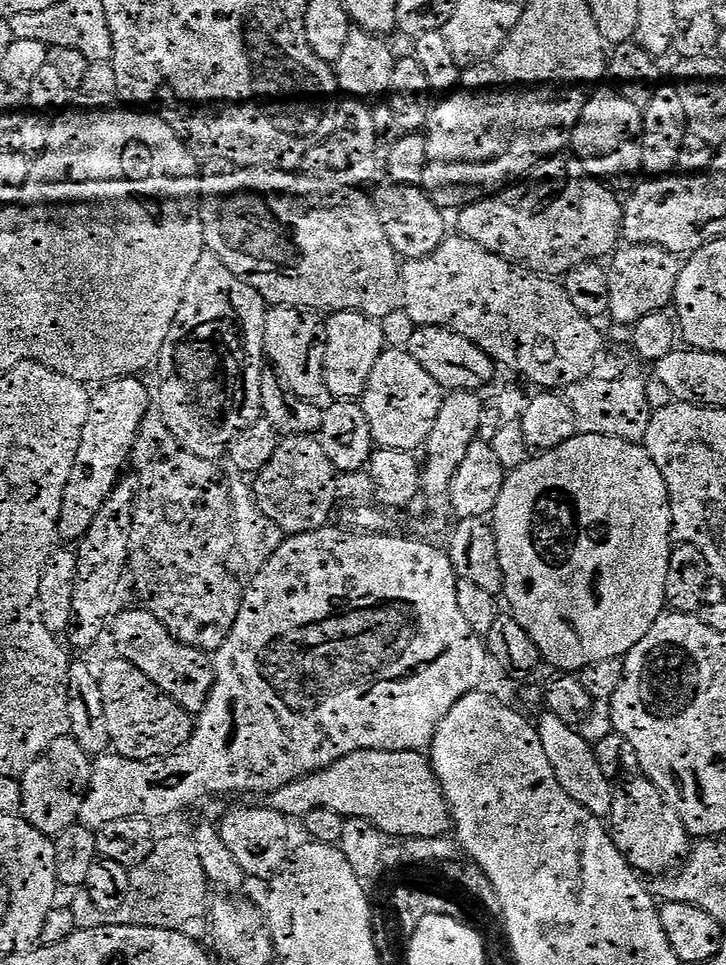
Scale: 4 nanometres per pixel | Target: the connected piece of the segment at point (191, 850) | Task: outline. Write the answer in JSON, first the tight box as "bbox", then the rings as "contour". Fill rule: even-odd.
{"bbox":[70,835,210,938],"contour":[[[191,835],[188,836],[172,836],[168,841],[161,843],[154,850],[154,854],[150,854],[150,858],[146,858],[146,862],[142,862],[137,868],[131,869],[132,874],[132,893],[126,902],[126,906],[122,906],[122,910],[114,910],[107,913],[103,917],[98,910],[98,906],[94,906],[94,898],[90,898],[90,894],[86,890],[76,890],[71,893],[72,901],[70,907],[74,914],[74,922],[77,929],[81,928],[99,928],[101,923],[106,926],[126,926],[127,924],[141,924],[147,928],[169,928],[170,930],[182,930],[186,934],[200,938],[209,931],[210,928],[210,908],[208,912],[208,875],[210,869],[206,858],[202,858],[202,850],[198,846],[198,842]]]}

